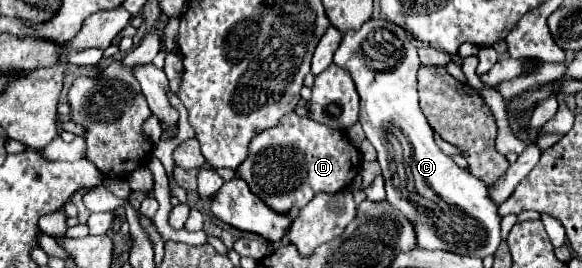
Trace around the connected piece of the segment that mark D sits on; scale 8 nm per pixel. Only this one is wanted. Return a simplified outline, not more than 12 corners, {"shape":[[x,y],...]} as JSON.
{"shape":[[291,112],[237,174],[275,212],[353,182],[345,134]]}

